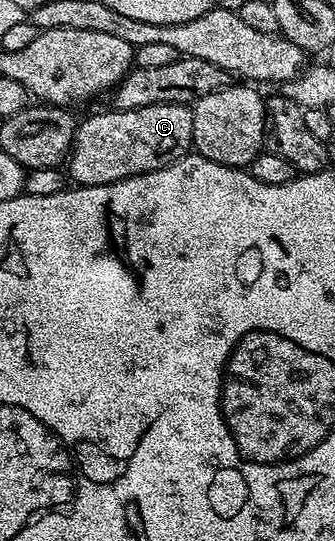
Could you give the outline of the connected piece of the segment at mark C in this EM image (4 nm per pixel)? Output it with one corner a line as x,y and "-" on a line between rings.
187,104
144,105
144,109
128,109
127,111
107,109
99,115
90,115
83,123
81,120
77,124
74,145
68,156
68,175
80,187
95,187
134,179
137,175
147,175
156,169
164,169
172,165
177,159
191,154
193,146
192,110

